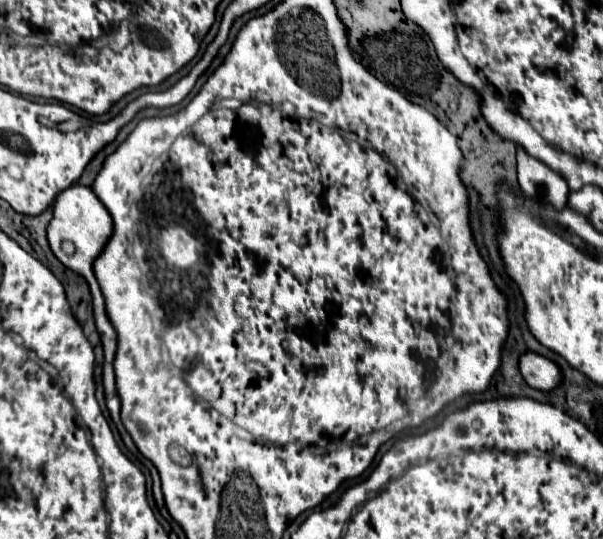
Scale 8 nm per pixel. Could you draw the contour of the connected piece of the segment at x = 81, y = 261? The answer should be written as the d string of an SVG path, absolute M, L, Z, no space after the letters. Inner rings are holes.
M73 185L69 189L65 189L63 193L57 195L55 199L55 205L53 205L53 219L47 227L47 239L49 239L49 245L51 245L51 251L55 253L55 257L71 271L79 273L87 285L89 285L89 291L91 291L91 297L93 297L93 313L95 313L95 325L97 325L97 331L101 335L101 343L103 343L103 353L105 353L105 359L103 359L103 385L105 385L105 401L107 401L107 409L113 417L113 421L117 423L119 419L119 395L117 395L117 389L115 389L115 375L113 375L113 357L115 357L115 347L117 347L117 339L115 339L115 329L111 325L111 321L107 319L105 315L105 305L103 305L103 295L101 295L101 289L95 281L95 275L93 275L93 261L95 257L103 251L105 247L105 231L107 231L107 239L109 239L109 229L113 229L113 221L111 221L111 215L107 213L107 209L103 207L103 203L97 199L97 195L91 191L91 187L83 187L83 185ZM61 241L73 241L75 243L75 255L65 255L61 251Z

